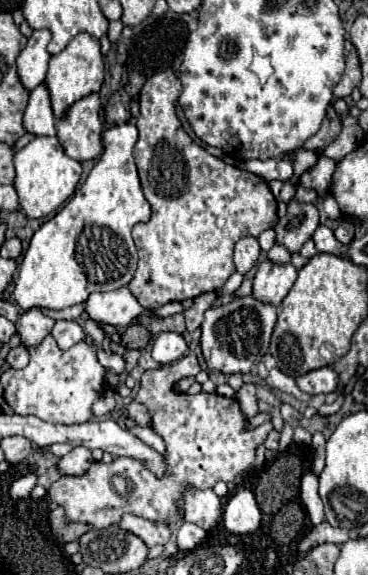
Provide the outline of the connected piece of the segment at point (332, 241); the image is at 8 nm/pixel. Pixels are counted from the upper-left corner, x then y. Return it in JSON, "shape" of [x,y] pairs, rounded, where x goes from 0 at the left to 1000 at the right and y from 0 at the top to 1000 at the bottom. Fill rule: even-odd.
{"shape":[[[867,393],[856,400],[851,421],[856,421],[856,428],[861,428],[867,438],[894,438],[894,442],[910,442],[910,445],[943,445],[943,435],[948,435],[948,428],[943,424],[927,424],[905,410],[905,400],[889,397],[889,393]]]}

